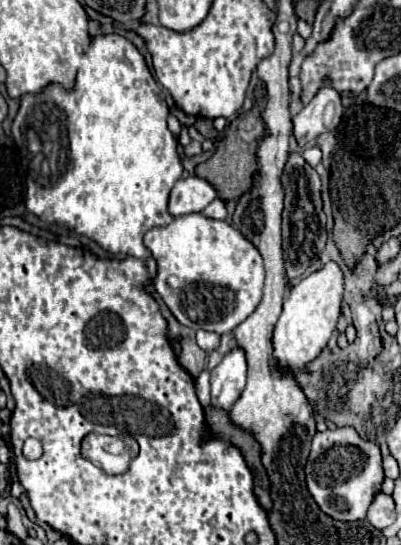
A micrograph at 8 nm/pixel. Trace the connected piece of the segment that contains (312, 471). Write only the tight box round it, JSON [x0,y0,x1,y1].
[306,427,384,521]

